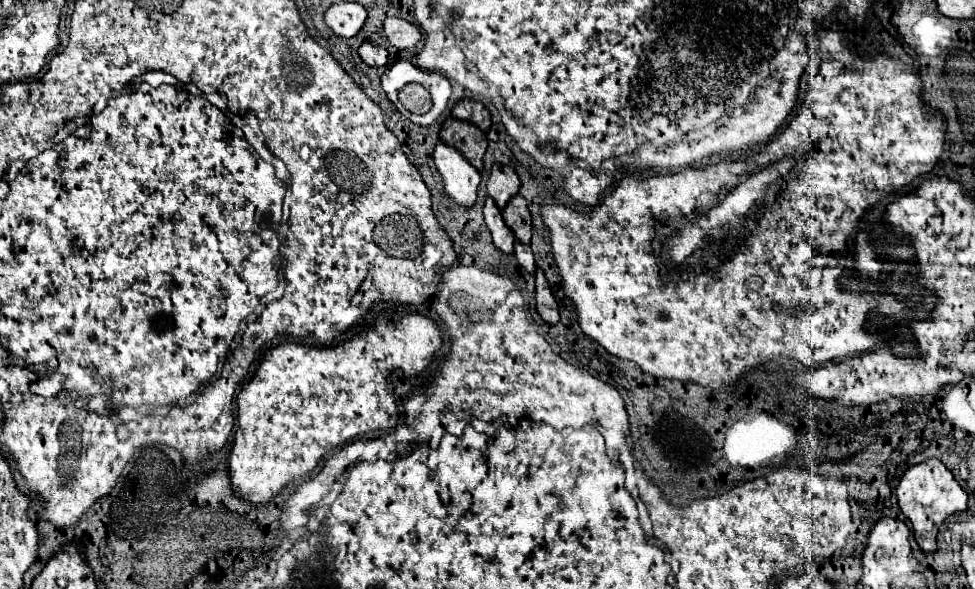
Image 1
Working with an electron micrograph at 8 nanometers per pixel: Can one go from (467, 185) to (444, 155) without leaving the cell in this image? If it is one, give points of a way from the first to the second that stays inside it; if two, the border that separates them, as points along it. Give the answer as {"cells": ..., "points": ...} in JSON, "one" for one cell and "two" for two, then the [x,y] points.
{"cells":"one","points":[[461,172]]}

